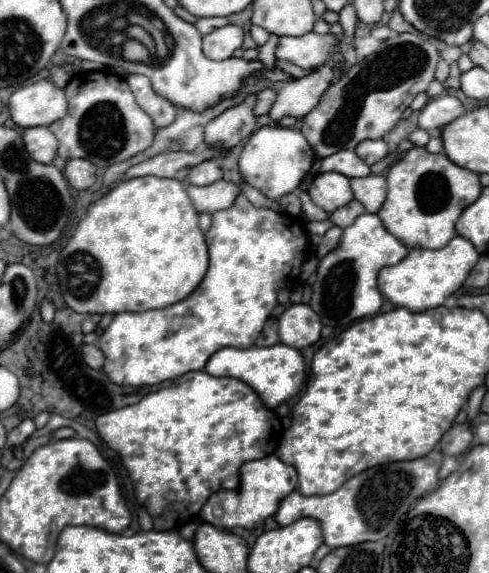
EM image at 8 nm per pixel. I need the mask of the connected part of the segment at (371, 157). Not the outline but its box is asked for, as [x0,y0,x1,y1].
[356,139,388,165]

